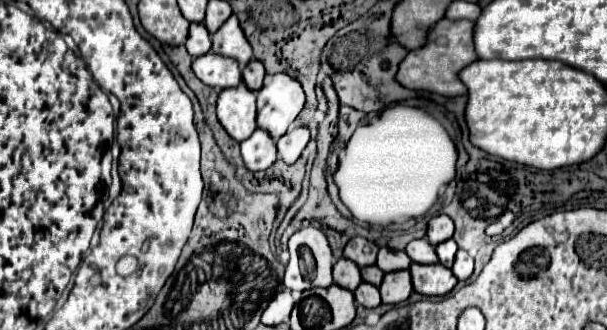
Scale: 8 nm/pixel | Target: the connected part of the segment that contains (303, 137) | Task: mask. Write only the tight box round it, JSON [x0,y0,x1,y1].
[277,128,311,164]

